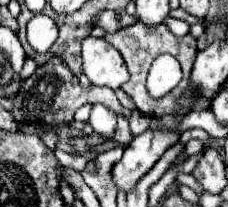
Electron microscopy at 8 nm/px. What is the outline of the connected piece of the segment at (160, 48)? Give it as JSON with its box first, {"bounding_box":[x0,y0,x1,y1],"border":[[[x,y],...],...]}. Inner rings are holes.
{"bounding_box":[106,22,196,118],"border":[[[136,22],[136,24],[132,24],[132,26],[128,26],[128,28],[122,28],[122,30],[118,30],[116,34],[106,34],[106,40],[122,54],[122,58],[124,58],[124,62],[126,62],[126,66],[128,66],[130,80],[122,86],[122,90],[136,102],[138,110],[144,112],[146,116],[152,116],[152,118],[162,118],[164,114],[172,114],[172,112],[178,108],[180,96],[182,96],[182,94],[188,90],[188,86],[190,86],[190,72],[192,72],[192,64],[194,64],[194,56],[196,56],[196,40],[194,40],[190,34],[178,38],[178,36],[174,36],[174,34],[168,30],[168,26],[164,26],[164,24],[160,24],[160,26],[156,26],[156,28],[144,28],[142,22]],[[160,54],[172,54],[172,56],[180,62],[180,66],[182,66],[182,82],[178,84],[178,88],[174,88],[174,90],[172,90],[170,94],[166,94],[164,98],[154,100],[154,98],[146,92],[146,74],[148,74],[150,64],[154,62],[154,58],[160,56]]]}

